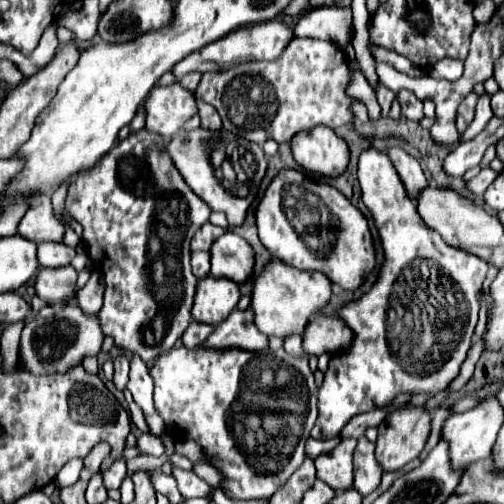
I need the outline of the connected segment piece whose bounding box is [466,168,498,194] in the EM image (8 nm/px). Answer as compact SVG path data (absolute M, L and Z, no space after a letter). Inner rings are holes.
M484 168L476 178L472 178L468 184L468 188L474 192L474 194L484 194L484 190L498 178L498 172L494 172L492 168Z

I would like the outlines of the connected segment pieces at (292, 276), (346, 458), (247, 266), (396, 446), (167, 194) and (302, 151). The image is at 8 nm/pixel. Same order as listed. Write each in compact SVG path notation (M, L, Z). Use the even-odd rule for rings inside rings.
M272 258L262 272L252 282L252 302L250 308L254 312L256 328L266 336L288 336L302 334L308 318L330 298L330 280L326 274L316 270L298 270L278 258Z
M342 438L342 442L328 454L320 454L316 464L316 476L324 480L336 492L352 488L352 452L356 438Z
M226 230L210 248L210 264L214 278L230 278L236 284L246 282L254 266L252 246L242 236Z
M402 406L400 410L392 412L382 426L378 426L378 440L376 440L376 458L384 470L398 470L410 460L418 458L422 452L428 436L432 430L432 412L424 406Z
M138 130L118 142L96 168L76 176L74 182L70 182L66 196L66 210L84 228L82 244L104 276L104 306L98 312L102 332L104 336L114 338L114 348L136 354L144 362L152 362L174 348L176 340L192 320L190 308L198 280L190 270L190 240L194 232L208 222L212 212L206 202L194 196L182 178L178 178L178 170L170 166L170 158L166 158L166 152L162 150L164 144L166 140L158 134ZM166 218L170 218L168 226L164 222Z
M314 126L294 134L290 140L294 160L308 172L322 176L338 176L346 170L350 152L348 144L326 126Z

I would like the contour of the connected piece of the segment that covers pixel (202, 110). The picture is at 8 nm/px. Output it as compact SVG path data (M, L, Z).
M196 98L196 104L198 104L198 114L200 114L200 120L202 120L202 126L204 126L204 128L208 128L208 130L218 130L218 128L222 128L220 116L218 116L218 112L214 110L214 106L206 104L202 98Z

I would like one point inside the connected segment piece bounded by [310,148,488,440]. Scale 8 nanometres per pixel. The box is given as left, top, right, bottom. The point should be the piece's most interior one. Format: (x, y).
(412, 329)

